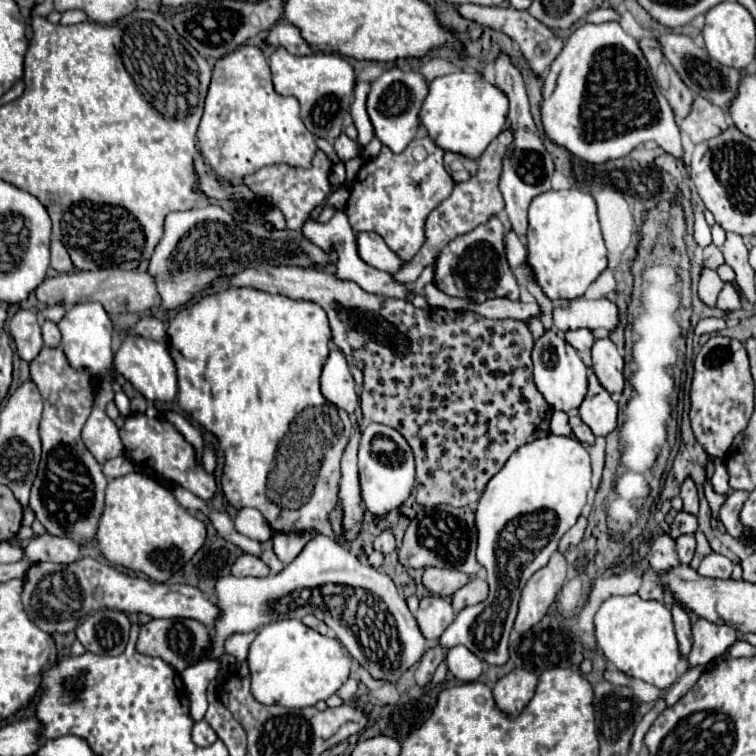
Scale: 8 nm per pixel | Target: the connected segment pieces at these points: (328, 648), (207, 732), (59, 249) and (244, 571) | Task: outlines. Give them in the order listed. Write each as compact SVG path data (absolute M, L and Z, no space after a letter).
M279 620L275 624L263 626L249 646L247 664L251 672L251 694L255 696L255 700L267 706L279 704L285 708L307 708L315 706L319 700L327 700L341 688L351 672L351 662L343 654L341 644L333 638L321 636L317 630L307 628L301 620Z
M205 720L195 722L195 726L193 726L193 742L197 746L211 746L215 740L217 740L217 734Z
M51 242L51 268L57 272L73 272L75 266L71 264L71 258L67 256L67 248L59 242Z
M243 554L233 564L231 572L233 572L233 576L269 576L271 574L271 568L267 568L267 564L263 564L261 558Z

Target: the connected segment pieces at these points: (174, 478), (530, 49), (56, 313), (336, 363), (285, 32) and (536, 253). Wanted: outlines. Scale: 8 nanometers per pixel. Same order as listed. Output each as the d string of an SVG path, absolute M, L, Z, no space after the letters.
M131 414L127 416L125 426L119 432L121 432L123 446L125 446L125 454L129 454L129 458L135 464L155 470L169 482L187 488L189 492L193 492L195 496L203 500L211 500L215 496L217 492L215 478L205 472L203 464L197 458L195 448L183 438L183 434L171 422L161 420L161 418L147 418L145 414Z
M461 4L461 6L459 6L459 12L461 12L465 18L475 20L475 22L481 24L481 26L489 26L489 28L495 28L495 30L501 28L501 32L505 32L509 38L513 38L513 40L519 44L523 56L527 58L527 62L531 64L531 68L533 68L533 72L535 72L537 76L543 76L543 74L549 70L551 62L557 58L557 54L563 50L565 40L559 38L551 28L547 28L545 24L541 24L539 20L535 20L527 10L485 8L485 6L477 6L477 4Z
M56 305L51 308L46 308L39 312L44 320L50 320L58 323L65 315L66 309L62 305Z
M335 348L331 350L331 354L323 366L321 392L329 402L333 402L335 406L341 406L345 412L355 412L355 408L359 404L347 360Z
M287 22L275 24L269 30L267 42L273 44L273 46L287 48L295 56L309 56L309 54L313 54L311 46L303 40L303 36L299 36L299 28L295 28L293 24L287 24Z
M569 188L549 190L533 198L527 230L527 264L533 268L535 280L547 298L573 300L585 294L589 284L607 266L607 250L591 194Z

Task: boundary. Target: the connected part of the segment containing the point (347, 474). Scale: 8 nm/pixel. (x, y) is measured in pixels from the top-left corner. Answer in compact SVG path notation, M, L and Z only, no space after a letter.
M353 422L353 434L345 448L343 460L341 460L341 486L339 486L339 498L343 504L343 538L353 540L359 532L359 520L361 520L361 496L359 496L359 474L357 474L357 446L361 438L361 428L357 422Z

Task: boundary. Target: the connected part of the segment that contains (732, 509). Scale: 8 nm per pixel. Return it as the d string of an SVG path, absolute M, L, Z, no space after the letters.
M735 490L731 496L727 496L727 502L721 506L721 512L719 512L721 522L725 524L727 532L733 538L741 538L741 532L743 532L743 526L739 522L739 510L741 510L745 498L747 498L747 494L743 490Z

